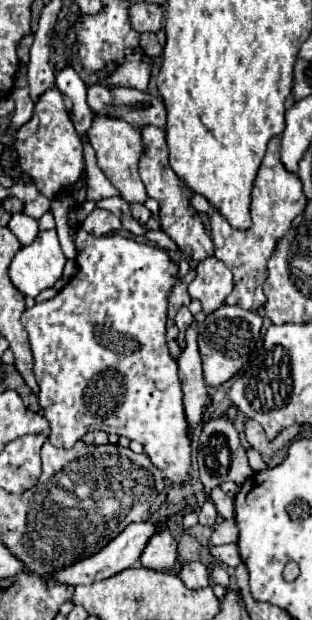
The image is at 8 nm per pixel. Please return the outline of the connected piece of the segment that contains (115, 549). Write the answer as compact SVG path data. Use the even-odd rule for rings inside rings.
M147 520L147 522L137 522L137 524L129 524L115 540L111 540L101 552L97 552L95 556L89 556L69 568L63 568L59 572L53 574L53 578L61 584L71 584L71 586L77 586L77 584L93 584L97 580L105 580L109 576L115 576L119 574L121 570L125 568L131 568L139 562L139 556L141 552L145 550L147 542L151 540L151 536L155 536L159 532L159 524L153 522L153 520Z

